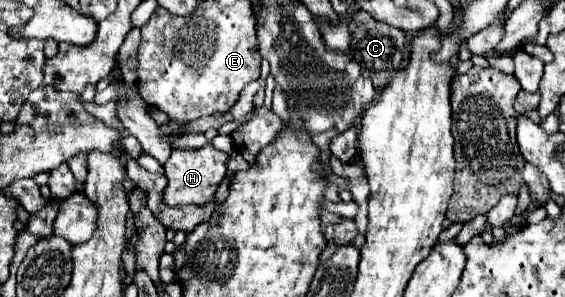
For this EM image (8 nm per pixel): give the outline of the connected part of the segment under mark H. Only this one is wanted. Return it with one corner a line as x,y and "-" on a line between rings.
204,145
196,151
184,151
184,149
172,151
170,159
164,165
166,179
168,179
168,187
162,195
164,205
168,205
168,207
178,207
178,205
188,205
188,203
206,205
206,203
214,201
214,193
216,193
220,181
228,175
226,163
228,163
228,155
214,149
214,145

